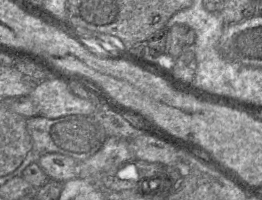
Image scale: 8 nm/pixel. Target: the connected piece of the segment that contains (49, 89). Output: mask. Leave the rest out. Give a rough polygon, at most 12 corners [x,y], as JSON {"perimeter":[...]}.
{"perimeter":[[51,77],[28,96],[38,116],[93,116],[93,102]]}

